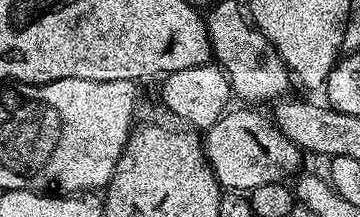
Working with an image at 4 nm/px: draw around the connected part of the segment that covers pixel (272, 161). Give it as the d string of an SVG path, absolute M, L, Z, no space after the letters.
M256 108L229 109L203 135L204 155L225 191L250 192L262 184L284 182L301 173L302 151L276 127L271 117L263 118Z

